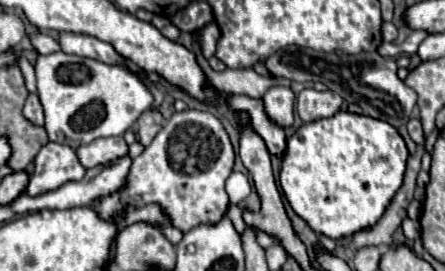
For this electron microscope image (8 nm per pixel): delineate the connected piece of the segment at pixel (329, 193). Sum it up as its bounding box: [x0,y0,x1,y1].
[280,112,408,240]

